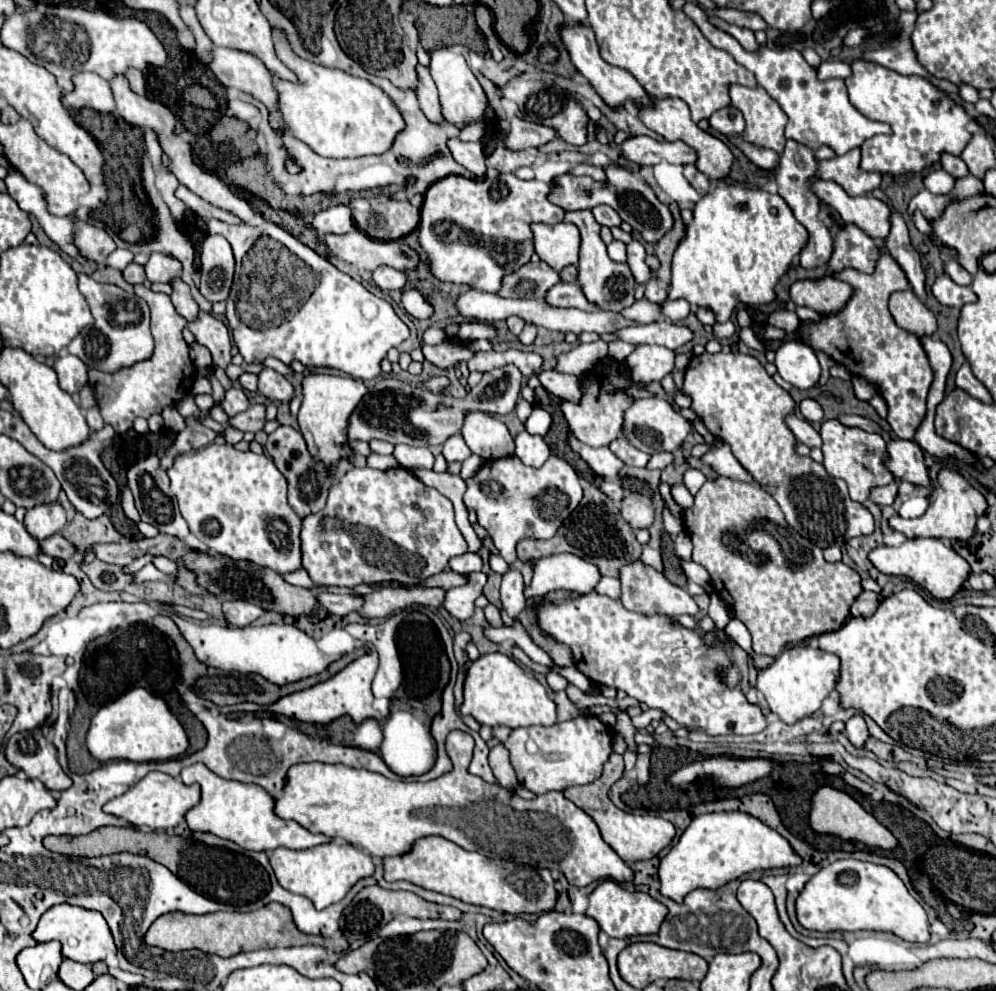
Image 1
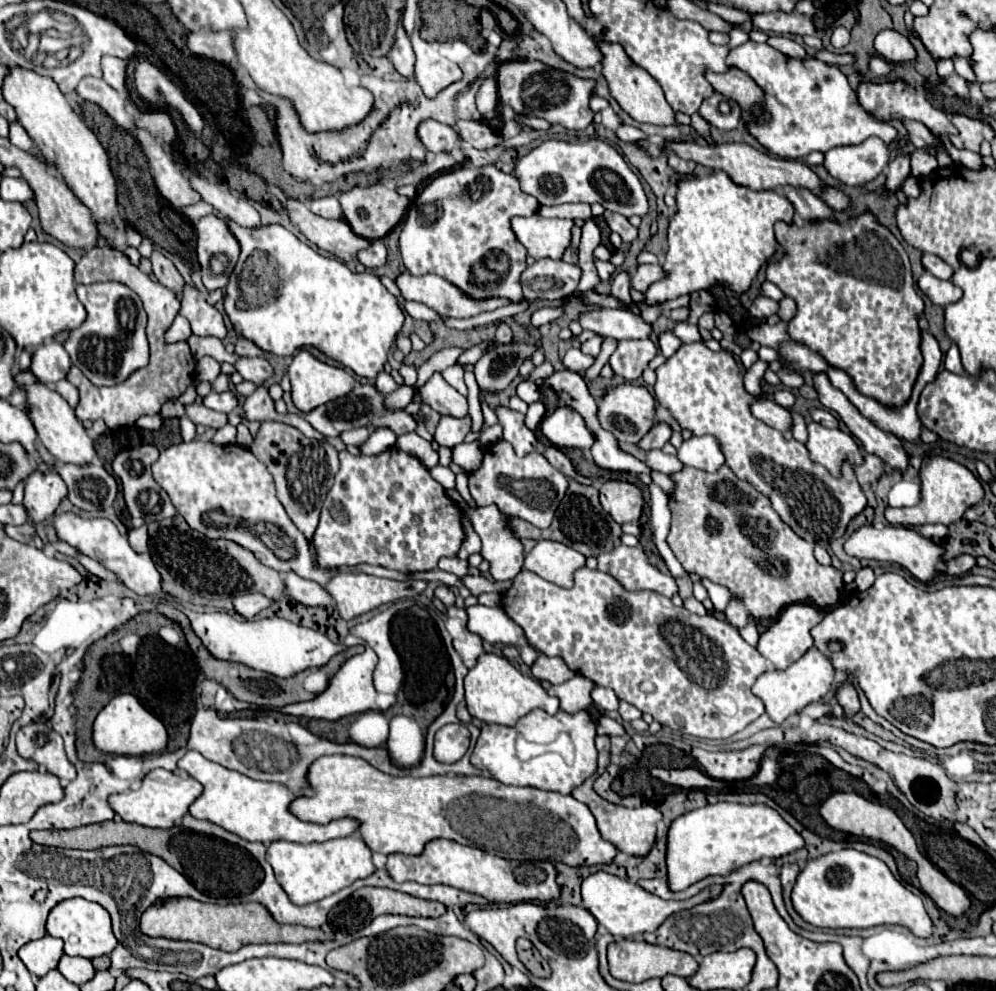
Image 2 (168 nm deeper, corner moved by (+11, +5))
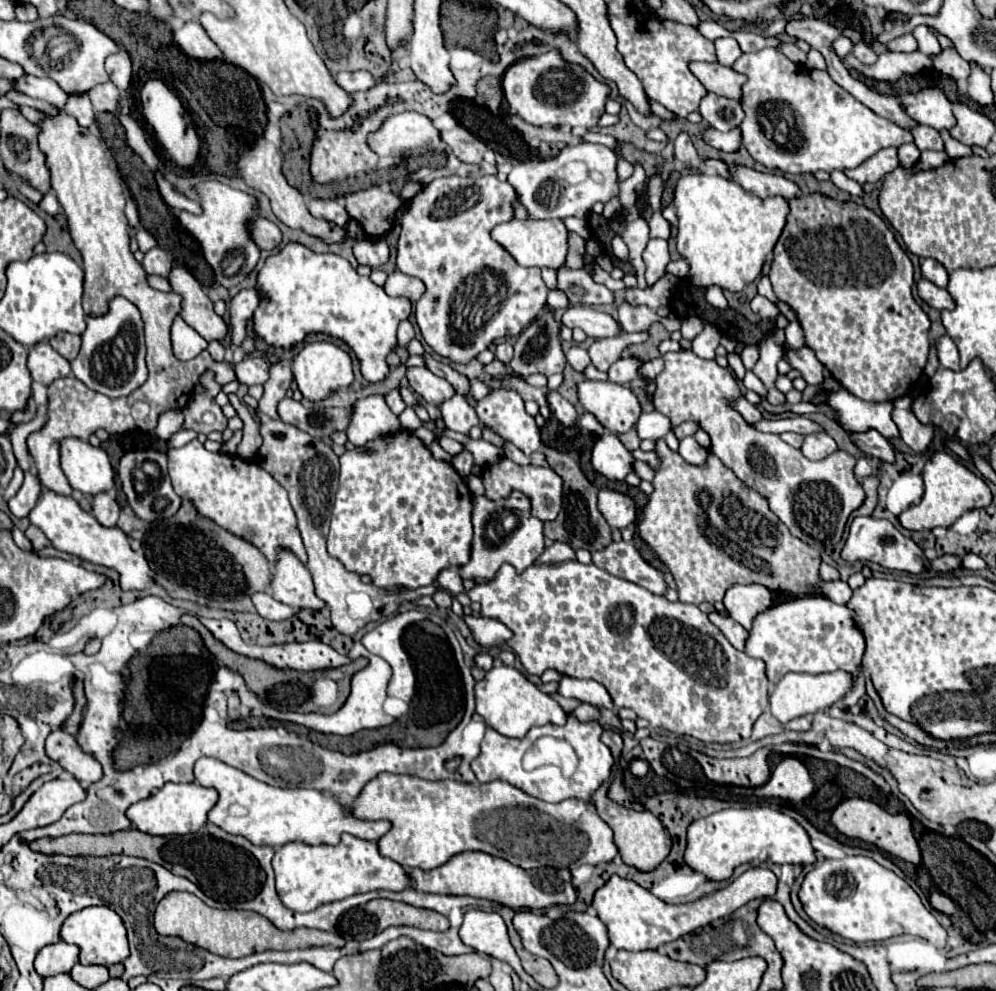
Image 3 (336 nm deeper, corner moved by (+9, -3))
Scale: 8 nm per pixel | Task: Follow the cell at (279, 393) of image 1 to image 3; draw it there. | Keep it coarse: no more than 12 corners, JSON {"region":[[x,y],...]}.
{"region":[[247,357],[235,365],[237,381],[251,387],[269,377],[263,357]]}

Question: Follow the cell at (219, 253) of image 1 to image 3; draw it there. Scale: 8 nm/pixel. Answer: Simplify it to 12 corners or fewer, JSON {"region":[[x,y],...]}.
{"region":[[197,185],[203,213],[179,213],[215,281],[239,285],[257,265],[247,219],[255,199]]}

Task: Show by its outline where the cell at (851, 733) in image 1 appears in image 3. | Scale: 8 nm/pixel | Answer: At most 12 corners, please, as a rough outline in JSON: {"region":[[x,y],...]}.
{"region":[[819,595],[755,619],[745,645],[769,683],[861,673],[853,611]]}

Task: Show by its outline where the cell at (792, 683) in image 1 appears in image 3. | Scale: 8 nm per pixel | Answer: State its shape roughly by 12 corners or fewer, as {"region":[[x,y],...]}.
{"region":[[787,673],[769,693],[779,723],[829,709],[851,675]]}

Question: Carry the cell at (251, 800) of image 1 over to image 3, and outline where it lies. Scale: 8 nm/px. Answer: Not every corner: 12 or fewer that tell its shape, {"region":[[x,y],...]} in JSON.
{"region":[[211,757],[207,821],[253,845],[377,841],[389,821],[349,817],[321,791],[271,787]]}

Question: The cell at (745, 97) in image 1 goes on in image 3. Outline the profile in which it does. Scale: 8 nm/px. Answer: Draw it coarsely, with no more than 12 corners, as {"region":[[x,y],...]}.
{"region":[[689,63],[707,91],[741,99],[743,73],[719,63]]}

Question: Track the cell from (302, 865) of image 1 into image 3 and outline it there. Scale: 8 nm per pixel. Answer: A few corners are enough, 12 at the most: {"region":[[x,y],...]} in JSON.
{"region":[[375,841],[281,845],[277,893],[313,911],[355,893],[411,887]]}

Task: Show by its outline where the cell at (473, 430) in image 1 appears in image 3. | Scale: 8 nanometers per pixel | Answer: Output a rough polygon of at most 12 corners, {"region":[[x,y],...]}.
{"region":[[409,367],[411,389],[435,407],[455,395],[427,367]]}

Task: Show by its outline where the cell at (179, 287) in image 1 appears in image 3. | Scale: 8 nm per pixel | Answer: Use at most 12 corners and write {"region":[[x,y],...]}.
{"region":[[159,247],[145,253],[143,269],[149,275],[169,277],[171,259]]}

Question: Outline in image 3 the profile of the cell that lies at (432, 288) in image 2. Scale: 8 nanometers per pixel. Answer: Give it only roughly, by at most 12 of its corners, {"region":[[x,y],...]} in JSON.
{"region":[[395,271],[385,283],[391,297],[415,303],[425,293],[423,281]]}

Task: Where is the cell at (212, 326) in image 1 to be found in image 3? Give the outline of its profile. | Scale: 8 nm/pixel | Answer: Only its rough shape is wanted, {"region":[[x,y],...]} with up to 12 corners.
{"region":[[187,269],[169,283],[183,297],[183,321],[205,341],[223,341],[227,323]]}

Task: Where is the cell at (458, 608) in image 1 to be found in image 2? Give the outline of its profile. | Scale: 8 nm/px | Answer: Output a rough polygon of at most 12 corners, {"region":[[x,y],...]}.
{"region":[[447,585],[435,589],[435,597],[445,607],[455,603],[455,595]]}

